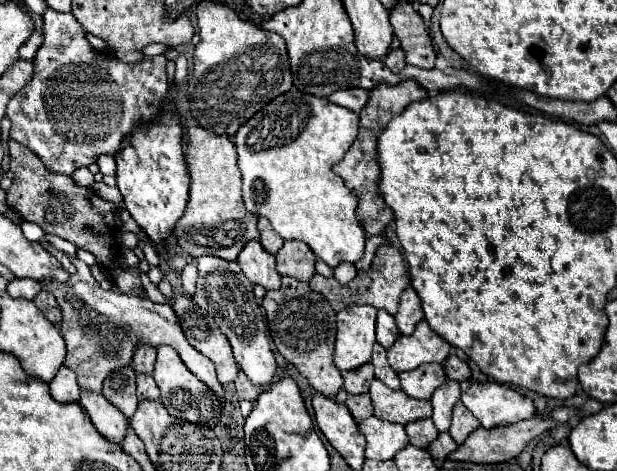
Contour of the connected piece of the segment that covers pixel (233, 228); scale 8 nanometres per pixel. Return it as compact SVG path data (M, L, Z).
M190 126L184 158L190 172L190 200L184 216L174 226L178 246L192 258L210 254L236 260L248 240L260 238L260 232L256 232L258 218L252 216L242 202L236 146L228 136L212 136L212 132L204 132L204 128Z

